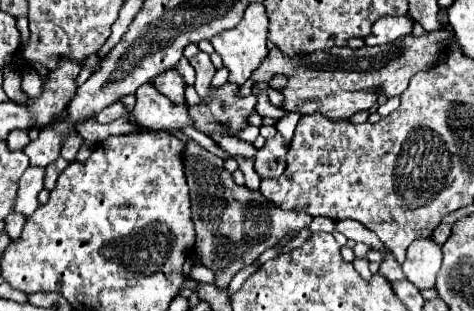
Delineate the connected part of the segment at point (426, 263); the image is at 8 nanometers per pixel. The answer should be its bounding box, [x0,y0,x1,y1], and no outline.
[402,240,440,290]

